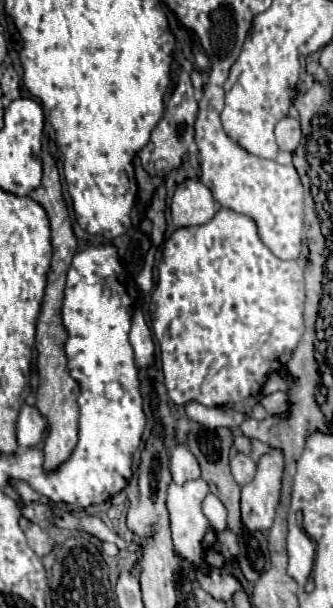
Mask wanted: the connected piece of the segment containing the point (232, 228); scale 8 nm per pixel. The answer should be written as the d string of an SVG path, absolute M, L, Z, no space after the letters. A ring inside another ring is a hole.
M219 210L215 214L215 218L203 226L193 226L193 228L179 228L175 230L163 246L163 258L159 264L159 282L157 282L157 290L153 292L151 304L149 304L149 316L151 316L151 326L153 326L153 334L159 340L161 346L161 362L163 362L163 374L165 374L165 386L167 386L167 394L169 398L177 404L177 406L185 406L187 402L195 400L203 406L223 406L223 404L233 404L233 402L241 402L247 396L255 396L269 372L285 372L285 364L291 358L293 348L297 346L297 342L301 340L303 334L303 300L305 300L305 290L303 290L303 272L305 268L297 262L297 260L279 260L277 256L271 254L269 248L263 246L263 242L257 236L257 228L253 224L251 218L231 212L231 210Z

